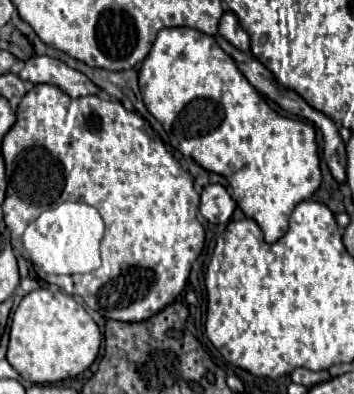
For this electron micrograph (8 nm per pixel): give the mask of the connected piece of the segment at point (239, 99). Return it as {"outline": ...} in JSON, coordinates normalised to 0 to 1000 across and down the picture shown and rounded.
{"outline":[[[540,69],[455,74],[444,84],[393,180],[393,226],[415,282],[455,307],[477,343],[477,363],[523,398],[545,398],[573,429],[619,439],[647,459],[653,500],[698,551],[726,561],[754,617],[799,602],[833,520],[873,505],[907,464],[890,322],[777,287],[686,195],[664,155],[619,119],[613,99]]]}

